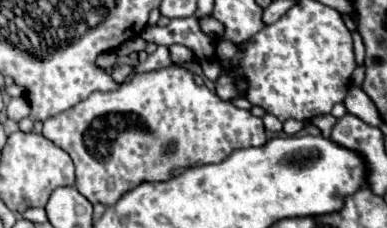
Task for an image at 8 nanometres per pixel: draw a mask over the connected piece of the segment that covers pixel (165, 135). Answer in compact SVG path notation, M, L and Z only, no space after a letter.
M175 64L155 72L139 72L117 90L87 96L83 102L71 106L71 110L47 118L43 122L43 136L71 156L75 164L77 190L91 204L101 202L105 206L115 204L141 182L165 182L191 166L217 164L233 150L263 146L267 142L261 118L253 116L249 110L233 106L231 102L223 102L207 86L197 86L193 74Z

